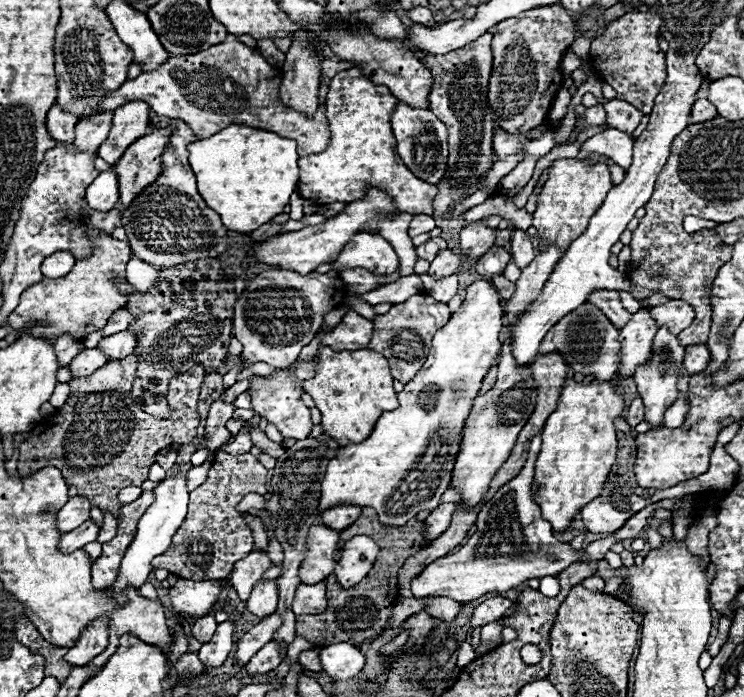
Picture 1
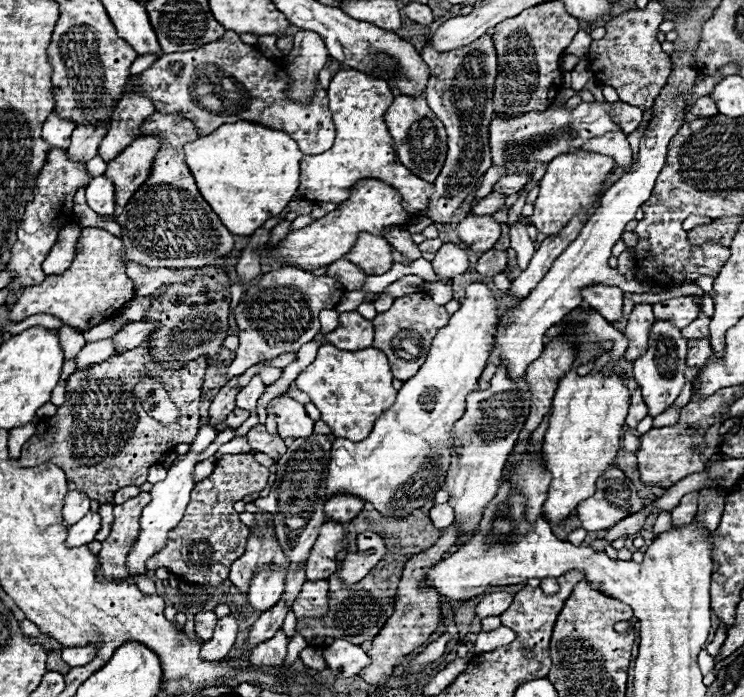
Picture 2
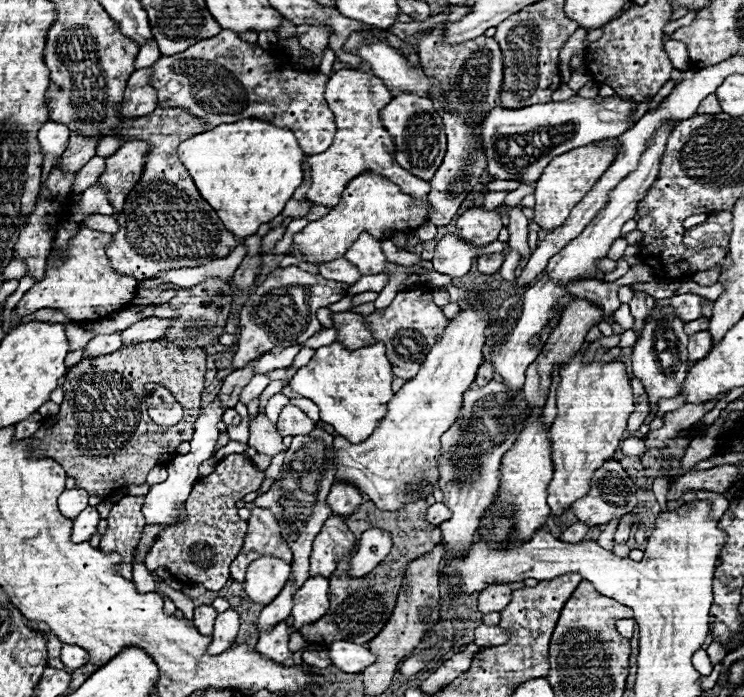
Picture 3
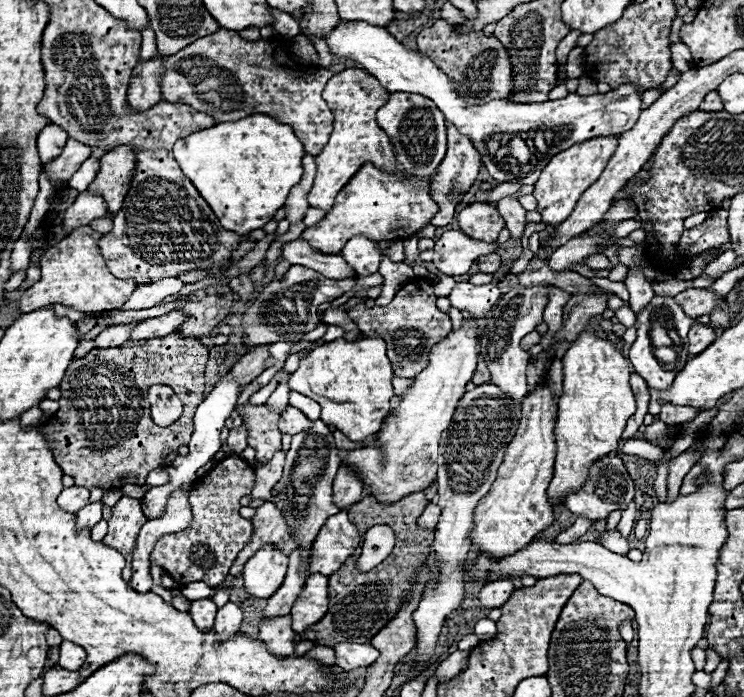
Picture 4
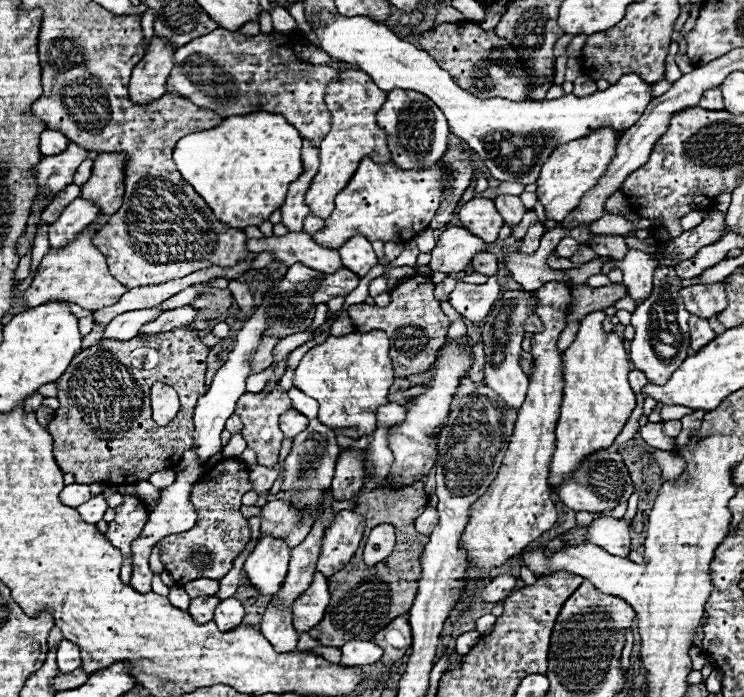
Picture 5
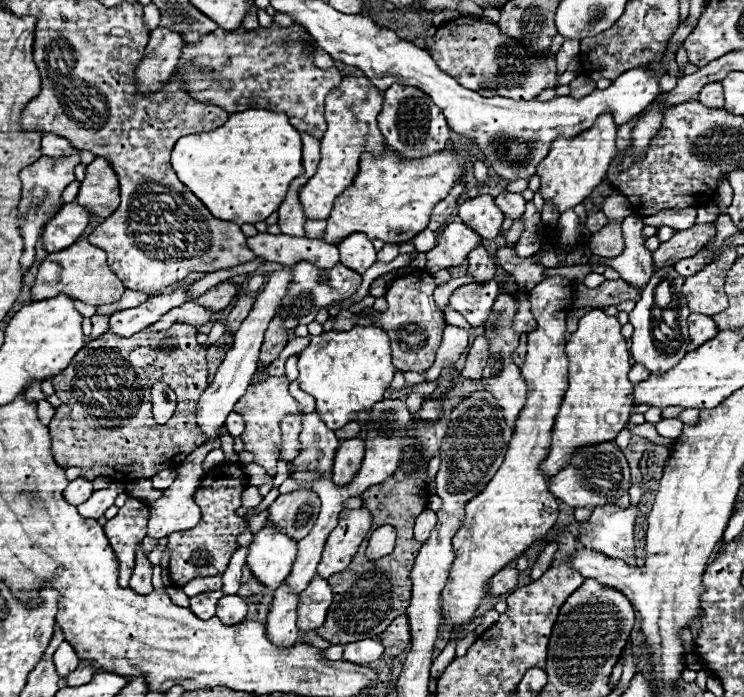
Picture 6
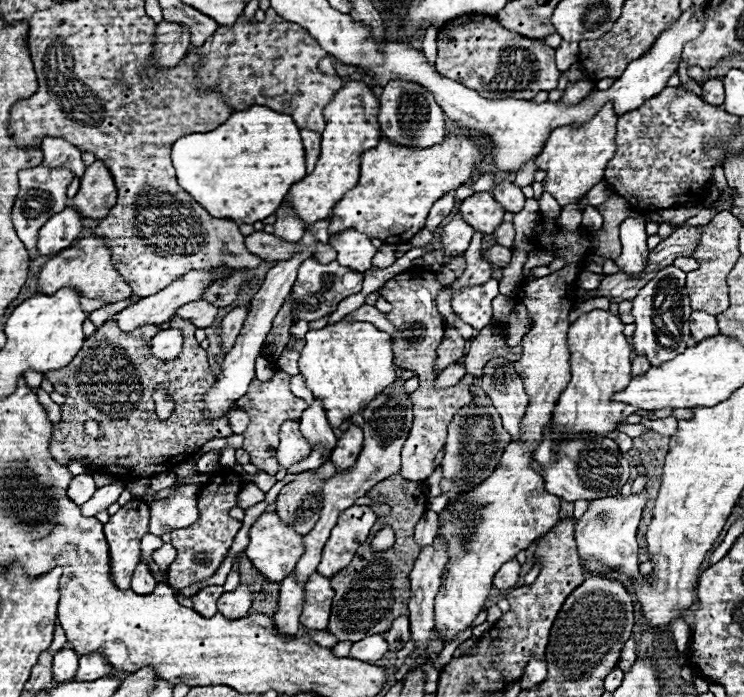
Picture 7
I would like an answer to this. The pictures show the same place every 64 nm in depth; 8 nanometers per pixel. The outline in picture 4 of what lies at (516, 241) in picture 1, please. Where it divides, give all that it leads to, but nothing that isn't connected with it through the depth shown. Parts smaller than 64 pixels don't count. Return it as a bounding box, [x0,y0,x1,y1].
[496,198,526,240]

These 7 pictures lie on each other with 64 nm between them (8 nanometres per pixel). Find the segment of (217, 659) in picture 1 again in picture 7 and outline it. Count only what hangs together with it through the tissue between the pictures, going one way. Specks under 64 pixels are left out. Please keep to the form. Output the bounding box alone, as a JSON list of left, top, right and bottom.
[218,584,254,620]

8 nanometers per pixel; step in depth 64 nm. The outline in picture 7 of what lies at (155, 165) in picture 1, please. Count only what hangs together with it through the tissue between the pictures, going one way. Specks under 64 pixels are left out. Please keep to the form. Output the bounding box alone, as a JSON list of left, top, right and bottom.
[72,160,118,220]

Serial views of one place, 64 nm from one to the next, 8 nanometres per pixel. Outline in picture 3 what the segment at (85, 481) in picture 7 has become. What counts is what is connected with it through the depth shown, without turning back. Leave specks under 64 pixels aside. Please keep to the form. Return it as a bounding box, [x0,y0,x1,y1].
[58,490,88,520]

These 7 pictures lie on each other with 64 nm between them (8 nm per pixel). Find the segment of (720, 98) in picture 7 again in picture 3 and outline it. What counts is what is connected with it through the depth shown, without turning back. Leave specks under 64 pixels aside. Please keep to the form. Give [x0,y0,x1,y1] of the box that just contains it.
[696,94,720,114]

